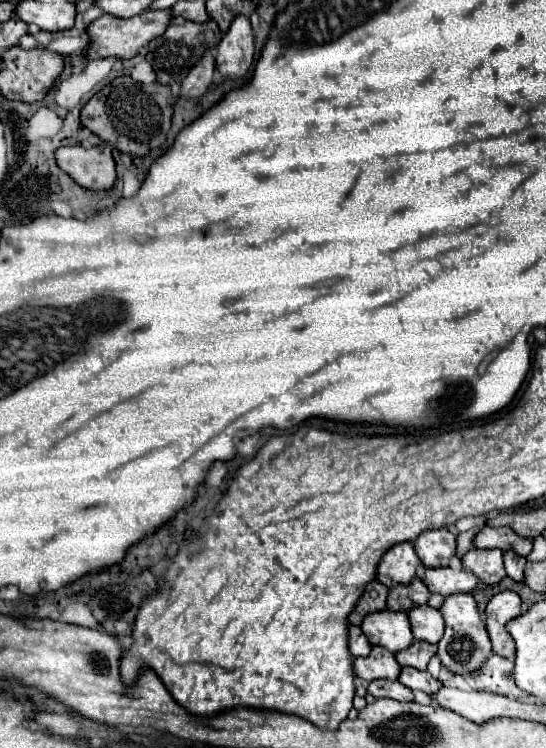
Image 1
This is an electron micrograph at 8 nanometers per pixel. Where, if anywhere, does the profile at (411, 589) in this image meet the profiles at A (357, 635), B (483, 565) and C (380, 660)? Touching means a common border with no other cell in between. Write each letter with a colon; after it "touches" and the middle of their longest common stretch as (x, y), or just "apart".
A: apart
B: apart
C: apart

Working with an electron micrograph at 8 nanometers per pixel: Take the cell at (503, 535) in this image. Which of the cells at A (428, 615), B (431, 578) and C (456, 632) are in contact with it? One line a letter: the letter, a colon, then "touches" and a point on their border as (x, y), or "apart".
A: apart
B: apart
C: apart

